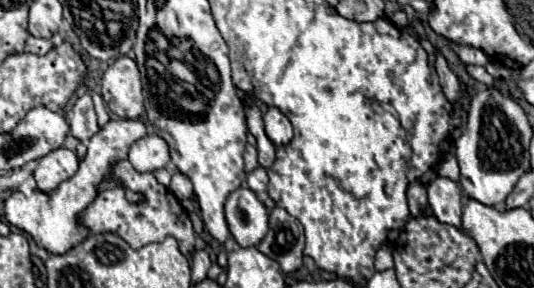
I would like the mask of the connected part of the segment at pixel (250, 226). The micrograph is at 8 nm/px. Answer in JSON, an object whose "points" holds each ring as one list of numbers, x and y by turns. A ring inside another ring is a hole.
{"points":[[238,188,228,196,226,222,242,248,258,246,268,234,268,210,250,188]]}

